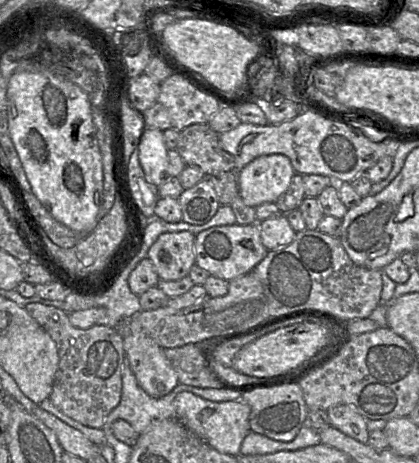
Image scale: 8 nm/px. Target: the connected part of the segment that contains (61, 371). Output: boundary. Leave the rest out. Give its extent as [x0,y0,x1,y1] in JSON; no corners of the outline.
[24,303,123,428]

